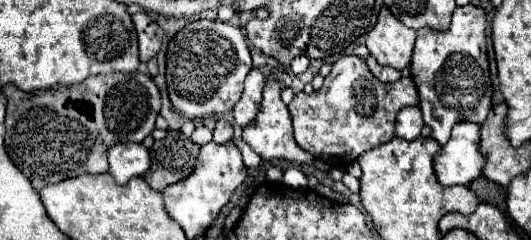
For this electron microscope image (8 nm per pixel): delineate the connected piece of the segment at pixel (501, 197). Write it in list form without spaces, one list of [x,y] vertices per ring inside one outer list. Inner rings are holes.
[[[481,175],[477,181],[469,183],[469,187],[475,191],[479,201],[487,201],[487,203],[495,205],[497,209],[501,209],[503,215],[507,215],[507,203],[505,203],[507,201],[507,191],[501,185],[495,185]]]

